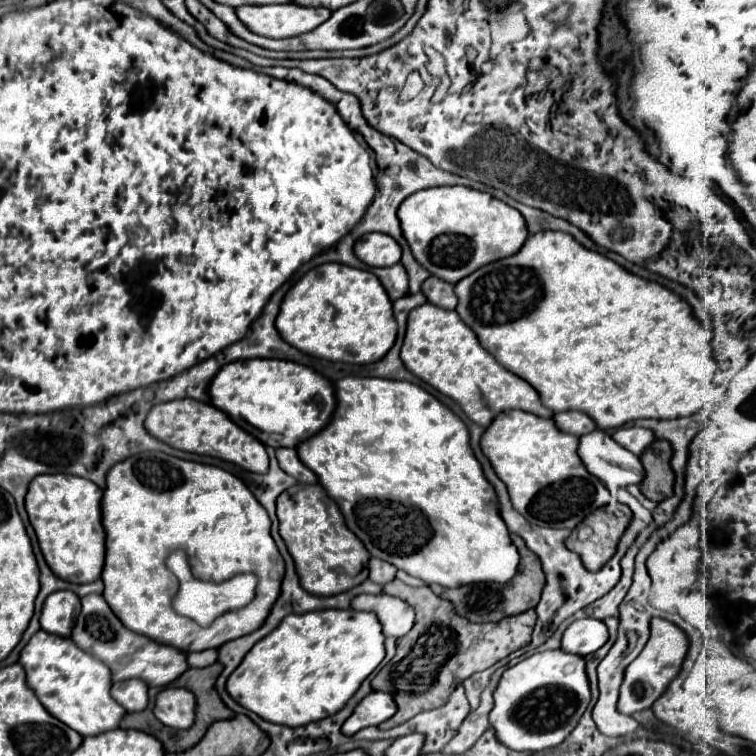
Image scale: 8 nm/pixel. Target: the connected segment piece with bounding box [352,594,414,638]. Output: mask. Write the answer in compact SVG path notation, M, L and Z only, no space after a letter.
M360 594L352 600L354 610L374 612L382 624L384 636L402 638L414 624L414 610L400 598L388 594Z

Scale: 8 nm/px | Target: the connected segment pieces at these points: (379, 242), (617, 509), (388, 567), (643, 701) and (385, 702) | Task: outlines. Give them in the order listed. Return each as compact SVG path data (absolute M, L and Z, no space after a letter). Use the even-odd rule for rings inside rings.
M380 232L362 236L356 242L354 252L368 266L392 266L392 264L398 264L402 258L402 252L400 252L400 246L396 244L396 240L388 234L380 234Z
M612 500L610 504L606 504L604 508L598 508L596 512L592 512L590 516L586 516L582 520L580 526L576 526L570 534L570 538L566 540L566 546L570 550L574 550L576 554L580 554L584 566L590 570L590 572L596 572L600 570L616 552L616 546L624 534L624 530L628 528L628 524L632 522L632 512L628 506L620 504L618 500ZM580 532L588 532L586 536L582 536Z
M372 558L370 560L370 576L368 576L372 582L376 584L388 584L396 578L396 566L392 566L390 562L384 562L380 558Z
M652 618L652 634L648 644L644 646L644 652L626 668L624 682L620 686L620 700L618 700L618 712L620 714L634 714L640 710L650 708L670 686L670 682L678 676L682 670L682 662L688 652L688 638L686 634L676 628L676 624L664 620L664 618Z
M370 692L352 712L352 716L342 726L346 736L356 734L362 728L378 726L380 722L392 718L396 714L396 702L388 692Z

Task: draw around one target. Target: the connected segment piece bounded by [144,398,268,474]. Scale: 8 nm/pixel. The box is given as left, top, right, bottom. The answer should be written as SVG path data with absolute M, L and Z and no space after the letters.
M192 398L162 402L162 404L152 406L152 410L146 416L144 426L152 436L170 444L172 448L214 456L214 458L232 462L248 472L264 474L268 470L268 454L266 454L264 444L256 440L252 434L238 428L224 412L220 412L212 404L204 404Z

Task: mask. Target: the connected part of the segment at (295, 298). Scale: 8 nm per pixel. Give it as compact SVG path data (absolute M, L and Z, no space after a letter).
M336 262L312 268L286 292L276 328L300 352L346 364L378 362L396 342L392 300L380 280L372 272Z

